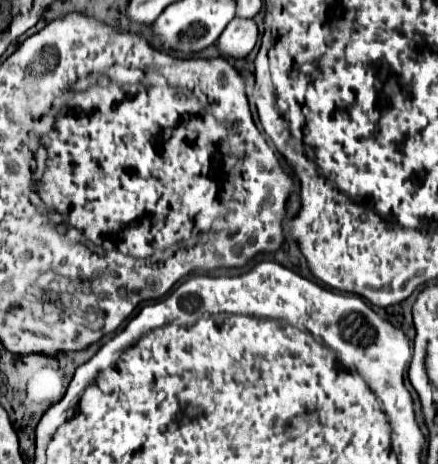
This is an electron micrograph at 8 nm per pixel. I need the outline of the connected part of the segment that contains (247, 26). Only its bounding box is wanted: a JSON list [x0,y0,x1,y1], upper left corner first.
[215,18,259,60]

